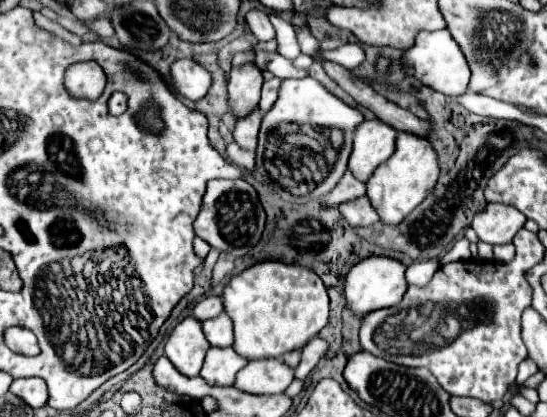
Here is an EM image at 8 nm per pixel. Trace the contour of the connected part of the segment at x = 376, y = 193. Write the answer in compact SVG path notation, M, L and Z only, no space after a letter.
M399 132L393 156L381 166L377 166L373 176L367 180L367 196L375 206L375 210L379 212L381 222L399 224L415 206L419 206L423 198L429 196L433 186L437 184L437 178L439 178L439 162L431 140L409 132Z

